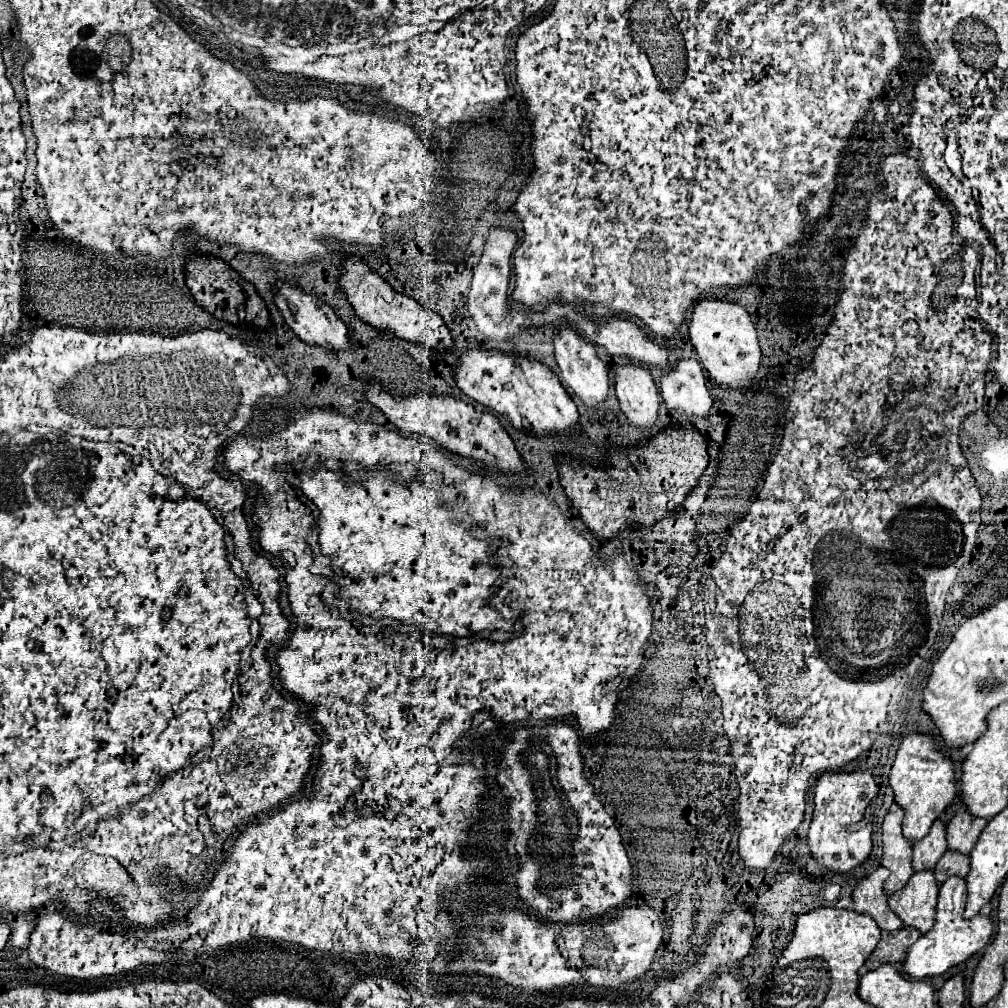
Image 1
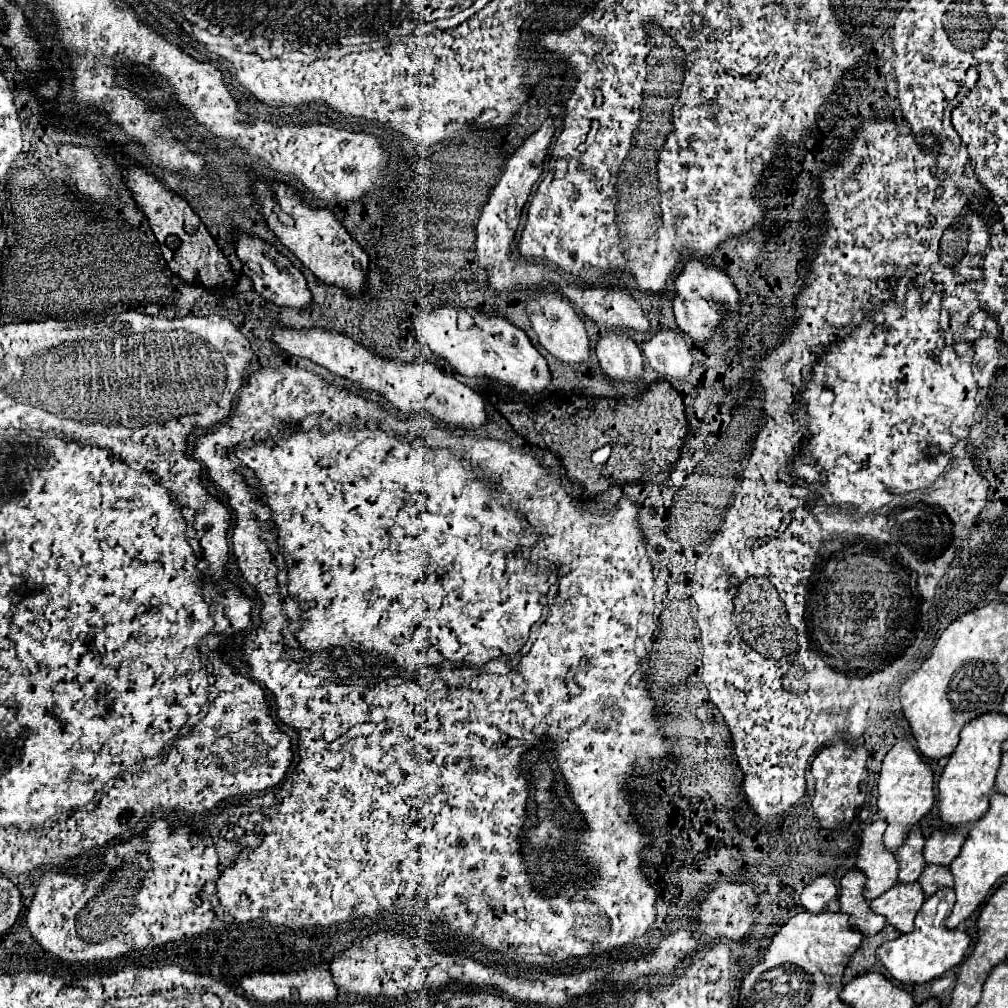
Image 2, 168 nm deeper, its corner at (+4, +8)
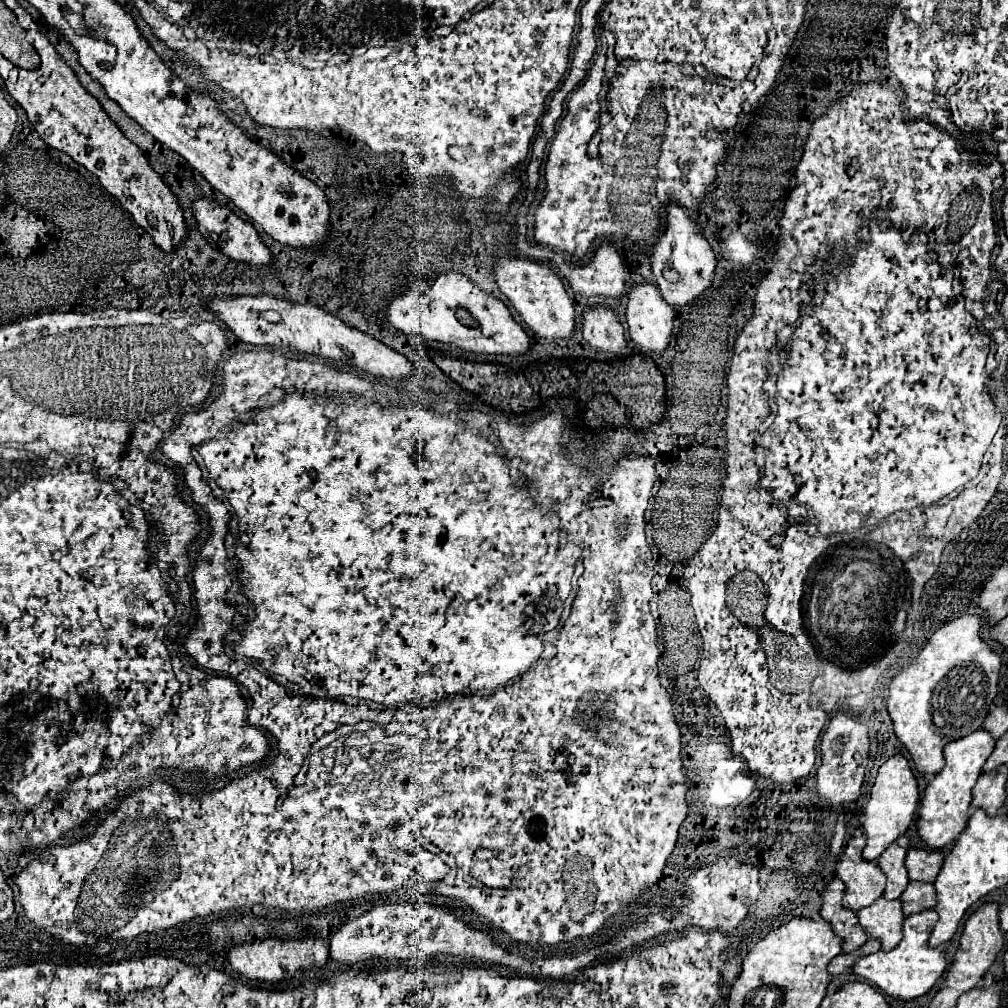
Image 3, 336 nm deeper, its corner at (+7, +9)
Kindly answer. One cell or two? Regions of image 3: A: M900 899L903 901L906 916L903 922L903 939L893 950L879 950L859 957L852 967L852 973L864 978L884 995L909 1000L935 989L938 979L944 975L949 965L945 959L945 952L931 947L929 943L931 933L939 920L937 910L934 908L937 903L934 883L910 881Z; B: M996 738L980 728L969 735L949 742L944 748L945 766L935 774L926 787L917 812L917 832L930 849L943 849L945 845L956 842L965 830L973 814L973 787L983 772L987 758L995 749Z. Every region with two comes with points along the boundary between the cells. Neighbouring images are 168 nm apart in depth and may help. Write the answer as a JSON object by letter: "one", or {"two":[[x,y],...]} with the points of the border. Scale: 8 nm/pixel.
{"A":{"two":[[933,908],[922,908],[906,916]]},"B":"one"}

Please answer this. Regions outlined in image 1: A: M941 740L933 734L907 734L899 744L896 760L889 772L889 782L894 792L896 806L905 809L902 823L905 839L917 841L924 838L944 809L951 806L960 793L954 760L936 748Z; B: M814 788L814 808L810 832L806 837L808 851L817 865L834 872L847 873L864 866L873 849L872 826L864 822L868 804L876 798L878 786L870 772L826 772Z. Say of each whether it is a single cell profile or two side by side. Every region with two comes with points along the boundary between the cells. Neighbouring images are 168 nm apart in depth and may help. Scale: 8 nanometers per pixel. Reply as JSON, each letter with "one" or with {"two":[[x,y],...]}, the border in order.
{"A":"one","B":"one"}

